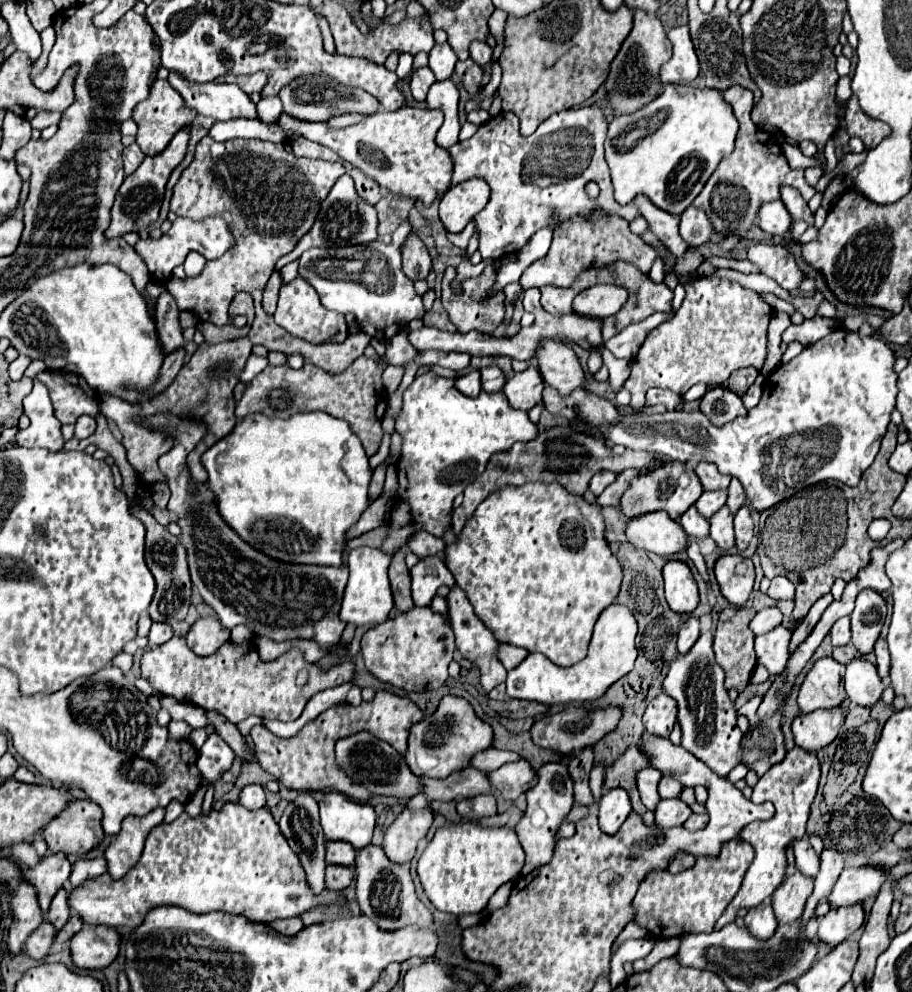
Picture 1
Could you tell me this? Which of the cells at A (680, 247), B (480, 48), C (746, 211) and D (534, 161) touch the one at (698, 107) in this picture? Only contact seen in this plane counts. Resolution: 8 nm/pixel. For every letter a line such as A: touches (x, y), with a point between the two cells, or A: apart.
A: touches (654, 204)
B: apart
C: touches (725, 155)
D: touches (610, 176)

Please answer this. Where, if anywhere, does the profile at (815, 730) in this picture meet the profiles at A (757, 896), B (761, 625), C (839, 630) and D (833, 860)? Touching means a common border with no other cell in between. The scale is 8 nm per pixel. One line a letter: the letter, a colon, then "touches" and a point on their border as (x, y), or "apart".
A: touches (805, 749)
B: apart
C: apart
D: apart

